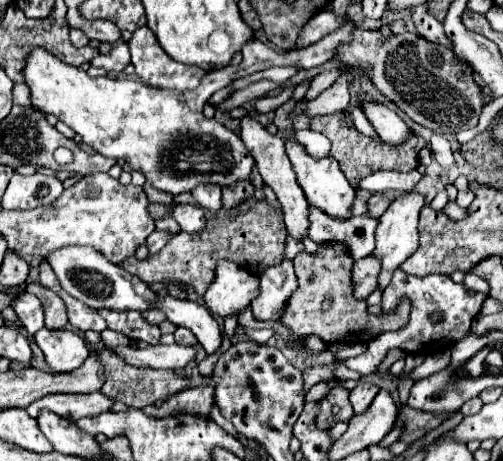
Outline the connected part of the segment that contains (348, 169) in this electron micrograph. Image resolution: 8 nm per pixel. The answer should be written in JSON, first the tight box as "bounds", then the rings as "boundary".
{"bounds":[311,112,427,190],"boundary":[[[343,112],[311,118],[311,130],[321,132],[331,140],[331,144],[333,144],[331,146],[331,156],[339,162],[339,168],[343,170],[343,174],[347,176],[349,184],[355,190],[359,188],[359,180],[373,174],[375,170],[399,170],[399,172],[415,170],[417,164],[419,164],[419,150],[427,146],[427,142],[415,132],[413,132],[413,136],[409,136],[409,140],[405,140],[405,144],[399,144],[399,146],[383,142],[379,138],[363,136],[357,128],[345,124],[345,114]]]}

